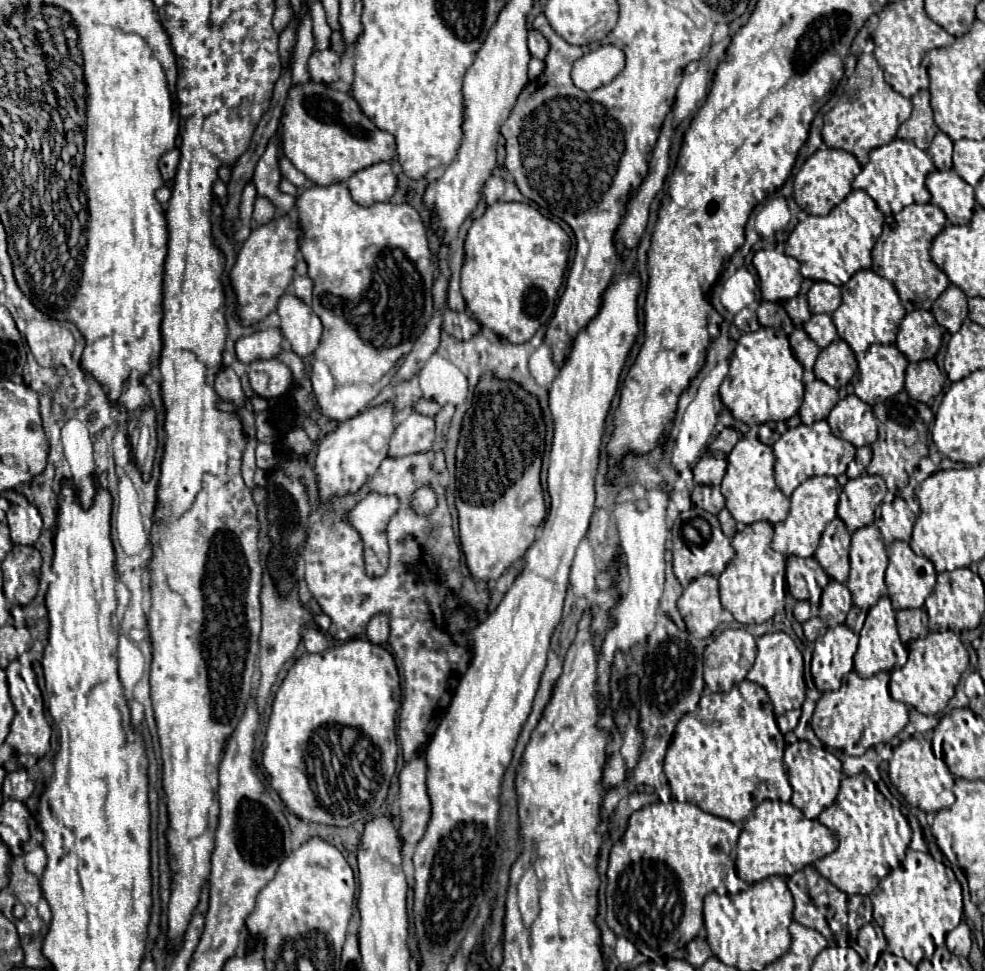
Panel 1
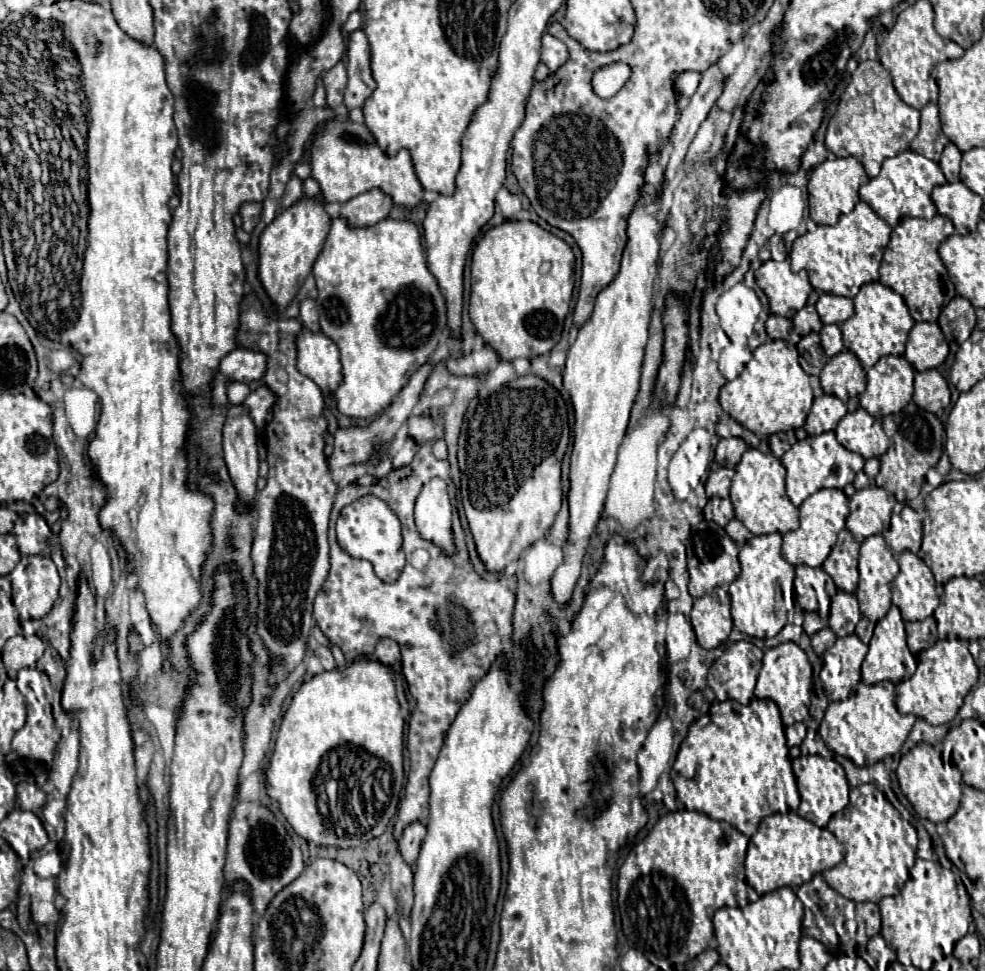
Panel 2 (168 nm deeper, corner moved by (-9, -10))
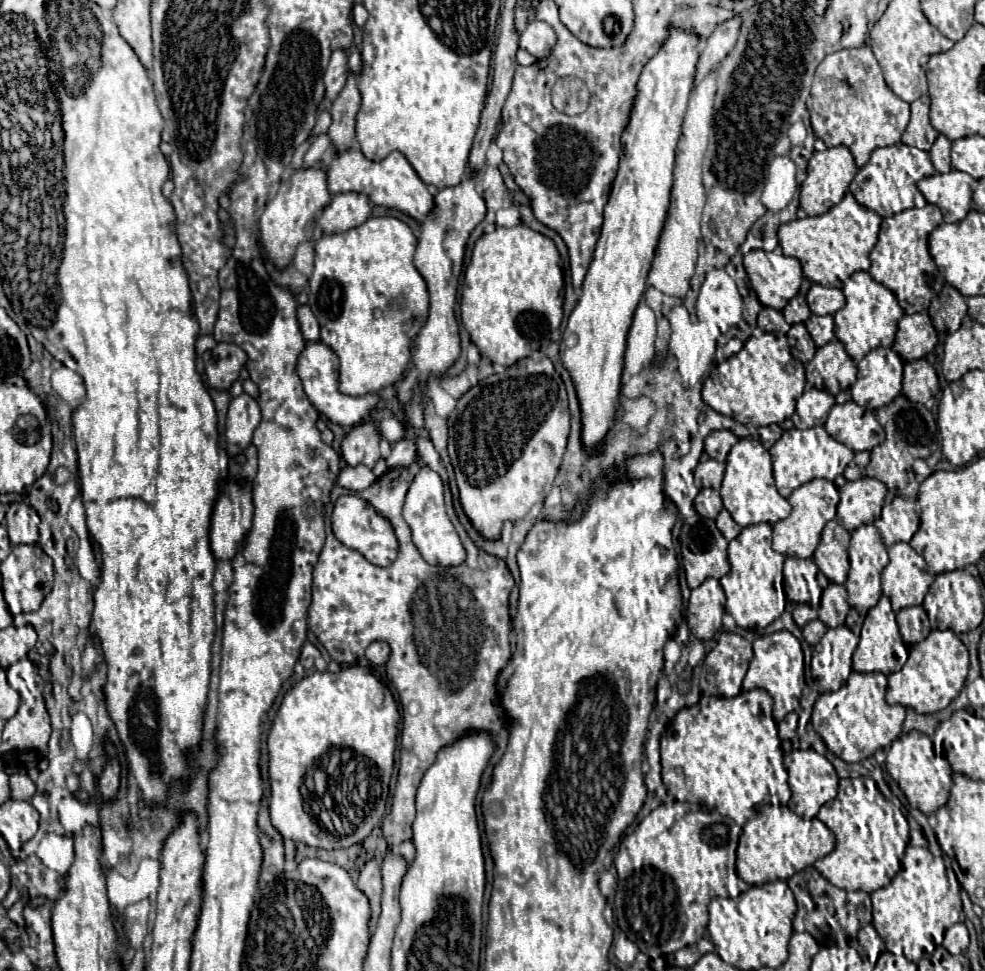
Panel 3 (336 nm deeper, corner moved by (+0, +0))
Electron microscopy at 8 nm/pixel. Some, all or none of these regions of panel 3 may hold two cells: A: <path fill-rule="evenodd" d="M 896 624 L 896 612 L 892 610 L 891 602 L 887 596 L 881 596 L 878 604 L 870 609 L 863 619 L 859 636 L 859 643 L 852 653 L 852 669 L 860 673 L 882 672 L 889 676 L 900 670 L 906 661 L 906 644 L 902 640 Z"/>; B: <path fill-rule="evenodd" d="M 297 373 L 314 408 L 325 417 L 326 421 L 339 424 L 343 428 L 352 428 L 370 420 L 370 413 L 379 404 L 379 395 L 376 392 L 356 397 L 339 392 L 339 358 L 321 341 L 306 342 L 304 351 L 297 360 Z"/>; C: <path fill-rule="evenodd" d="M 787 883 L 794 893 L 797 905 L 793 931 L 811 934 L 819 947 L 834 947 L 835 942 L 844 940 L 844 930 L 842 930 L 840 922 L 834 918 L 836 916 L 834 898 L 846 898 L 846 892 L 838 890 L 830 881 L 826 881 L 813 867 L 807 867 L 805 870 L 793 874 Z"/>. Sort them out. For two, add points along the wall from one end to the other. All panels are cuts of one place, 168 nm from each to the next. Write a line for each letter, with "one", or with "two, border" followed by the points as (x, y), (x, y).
A: one
B: one
C: one

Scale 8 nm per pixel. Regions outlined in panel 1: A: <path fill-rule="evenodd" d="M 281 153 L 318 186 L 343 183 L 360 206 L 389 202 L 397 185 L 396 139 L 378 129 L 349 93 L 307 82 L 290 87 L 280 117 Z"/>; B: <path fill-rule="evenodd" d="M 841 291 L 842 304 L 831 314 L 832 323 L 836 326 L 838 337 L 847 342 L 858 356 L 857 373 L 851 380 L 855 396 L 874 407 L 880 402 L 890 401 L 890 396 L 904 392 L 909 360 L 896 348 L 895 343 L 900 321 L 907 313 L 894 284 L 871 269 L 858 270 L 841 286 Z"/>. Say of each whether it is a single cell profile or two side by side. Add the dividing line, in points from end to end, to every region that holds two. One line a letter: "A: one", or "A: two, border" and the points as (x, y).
A: two, border (395, 168), (388, 161), (380, 161), (356, 171), (342, 182)
B: two, border (894, 345), (891, 343), (874, 343), (858, 356)

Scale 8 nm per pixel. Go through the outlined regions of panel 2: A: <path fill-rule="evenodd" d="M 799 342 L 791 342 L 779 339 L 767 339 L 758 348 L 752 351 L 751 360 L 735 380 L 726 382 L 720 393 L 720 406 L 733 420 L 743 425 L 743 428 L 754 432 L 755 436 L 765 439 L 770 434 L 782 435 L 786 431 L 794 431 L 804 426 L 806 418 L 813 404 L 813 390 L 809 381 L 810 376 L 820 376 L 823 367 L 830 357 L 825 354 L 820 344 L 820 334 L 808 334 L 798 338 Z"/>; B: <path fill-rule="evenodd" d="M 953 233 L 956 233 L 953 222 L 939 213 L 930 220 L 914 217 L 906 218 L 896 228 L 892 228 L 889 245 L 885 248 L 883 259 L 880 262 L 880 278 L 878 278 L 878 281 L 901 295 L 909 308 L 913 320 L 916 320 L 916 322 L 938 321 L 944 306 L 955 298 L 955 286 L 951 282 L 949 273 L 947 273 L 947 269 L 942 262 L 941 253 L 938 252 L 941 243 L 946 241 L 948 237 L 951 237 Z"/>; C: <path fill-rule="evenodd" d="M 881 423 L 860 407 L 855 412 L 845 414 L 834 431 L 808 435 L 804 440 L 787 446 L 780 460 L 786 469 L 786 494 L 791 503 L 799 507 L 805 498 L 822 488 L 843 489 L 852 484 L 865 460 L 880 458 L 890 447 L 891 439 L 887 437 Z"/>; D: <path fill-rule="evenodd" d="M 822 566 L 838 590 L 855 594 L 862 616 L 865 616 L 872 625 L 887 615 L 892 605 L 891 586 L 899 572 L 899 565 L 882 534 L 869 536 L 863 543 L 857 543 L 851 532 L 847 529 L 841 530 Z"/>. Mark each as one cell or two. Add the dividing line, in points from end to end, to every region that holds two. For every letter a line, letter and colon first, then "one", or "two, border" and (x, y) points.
A: two, border (795, 344), (799, 365), (810, 375)
B: one
C: two, border (834, 431), (836, 439), (842, 445), (859, 453), (865, 459)
D: two, border (860, 543), (857, 559), (858, 582), (854, 592)

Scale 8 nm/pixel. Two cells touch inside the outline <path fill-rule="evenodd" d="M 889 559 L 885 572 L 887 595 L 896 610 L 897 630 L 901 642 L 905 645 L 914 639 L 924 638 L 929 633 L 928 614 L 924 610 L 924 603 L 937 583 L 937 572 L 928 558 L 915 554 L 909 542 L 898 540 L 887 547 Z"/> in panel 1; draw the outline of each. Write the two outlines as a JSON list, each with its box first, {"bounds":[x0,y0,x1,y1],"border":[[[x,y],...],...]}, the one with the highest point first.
[{"bounds":[885,540,937,610],"border":[[[898,540],[887,547],[889,559],[885,572],[887,595],[894,610],[917,609],[924,607],[924,603],[937,583],[937,572],[928,558],[915,554],[909,542]]]},{"bounds":[896,608,929,645],"border":[[[925,608],[896,611],[897,630],[901,642],[905,645],[914,639],[924,638],[929,633],[928,614]]]}]

